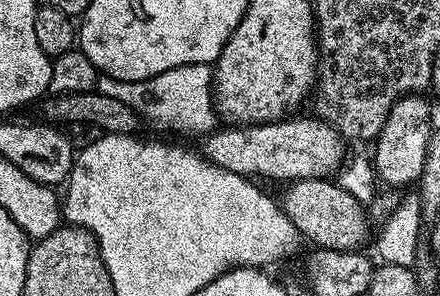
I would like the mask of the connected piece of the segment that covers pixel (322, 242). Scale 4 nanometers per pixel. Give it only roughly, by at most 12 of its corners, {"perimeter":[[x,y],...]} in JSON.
{"perimeter":[[329,178],[294,180],[287,218],[317,248],[360,249],[366,209]]}

